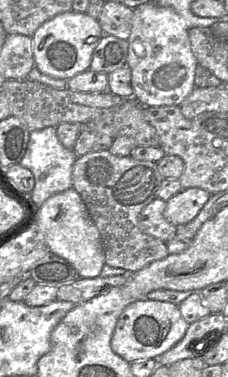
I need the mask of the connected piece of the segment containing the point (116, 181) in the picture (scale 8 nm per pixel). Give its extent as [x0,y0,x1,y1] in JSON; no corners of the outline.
[72,150,169,272]

